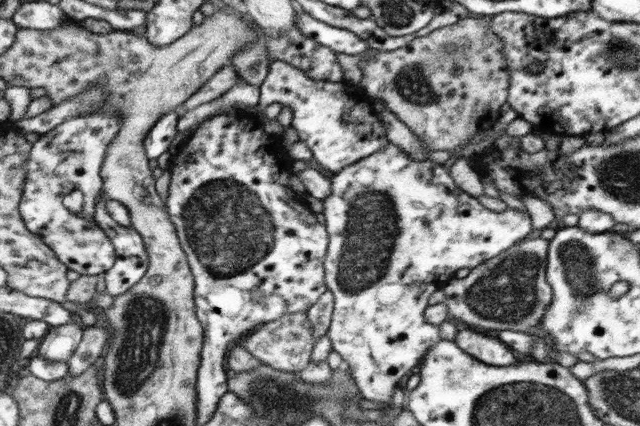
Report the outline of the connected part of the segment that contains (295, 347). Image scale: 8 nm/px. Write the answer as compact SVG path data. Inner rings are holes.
M294 312L263 324L259 330L255 330L253 334L245 338L244 342L241 342L241 347L260 360L263 365L298 373L312 360L314 341L312 324L309 322L306 312Z

